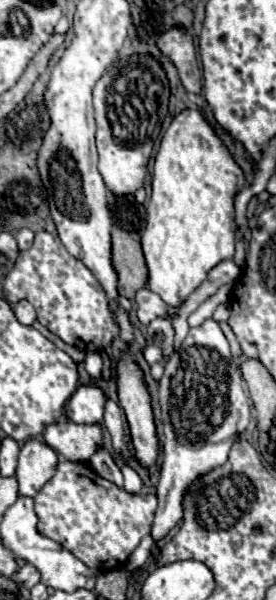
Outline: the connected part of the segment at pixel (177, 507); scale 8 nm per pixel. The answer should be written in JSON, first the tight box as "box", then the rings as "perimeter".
{"box":[151,319,251,555],"perimeter":[[[215,319],[189,329],[189,335],[165,363],[165,373],[159,381],[159,405],[163,421],[163,465],[157,485],[159,507],[151,525],[153,553],[159,555],[157,543],[183,517],[183,497],[193,481],[207,475],[227,461],[233,443],[223,443],[245,431],[251,419],[249,397],[243,387],[241,371],[233,363],[229,343]]]}

